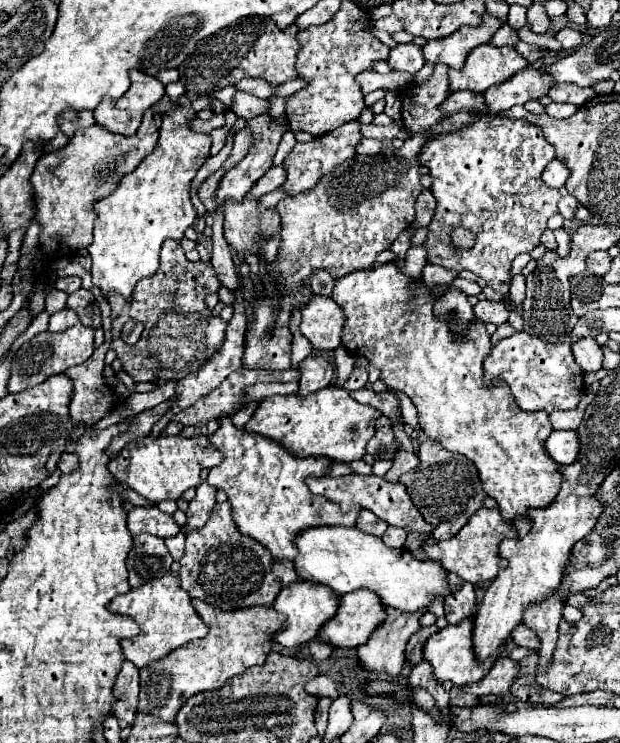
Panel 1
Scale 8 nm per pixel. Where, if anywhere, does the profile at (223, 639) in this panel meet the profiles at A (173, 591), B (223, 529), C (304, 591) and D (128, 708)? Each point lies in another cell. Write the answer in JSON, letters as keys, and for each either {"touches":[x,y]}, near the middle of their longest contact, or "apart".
{"A":{"touches":[203,636]},"B":{"touches":[234,609]},"C":{"touches":[282,623]},"D":{"touches":[139,692]}}

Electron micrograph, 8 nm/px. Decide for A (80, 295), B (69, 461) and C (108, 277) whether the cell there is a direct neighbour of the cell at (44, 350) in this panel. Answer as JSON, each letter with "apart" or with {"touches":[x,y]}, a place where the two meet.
{"A":{"touches":[86,326]},"B":"apart","C":"apart"}

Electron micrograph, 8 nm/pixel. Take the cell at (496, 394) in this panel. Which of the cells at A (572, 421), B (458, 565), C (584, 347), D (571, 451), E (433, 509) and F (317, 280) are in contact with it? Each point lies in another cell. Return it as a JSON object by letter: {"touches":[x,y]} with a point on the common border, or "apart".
{"A":{"touches":[550,422]},"B":{"touches":[502,515]},"C":"apart","D":{"touches":[548,451]},"E":{"touches":[440,443]},"F":{"touches":[333,286]}}

